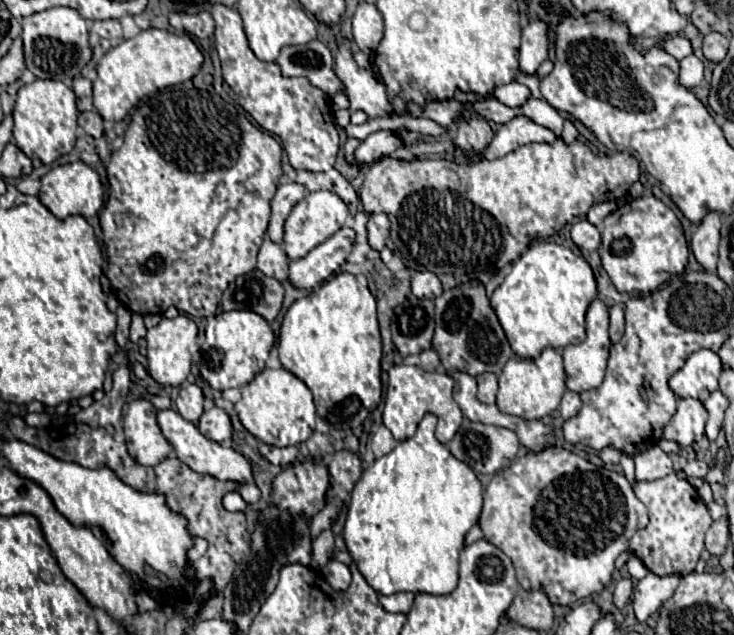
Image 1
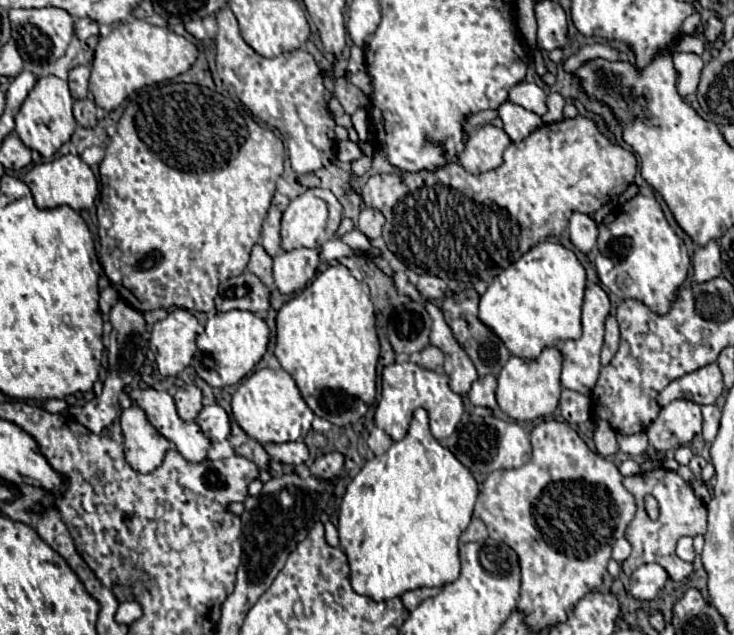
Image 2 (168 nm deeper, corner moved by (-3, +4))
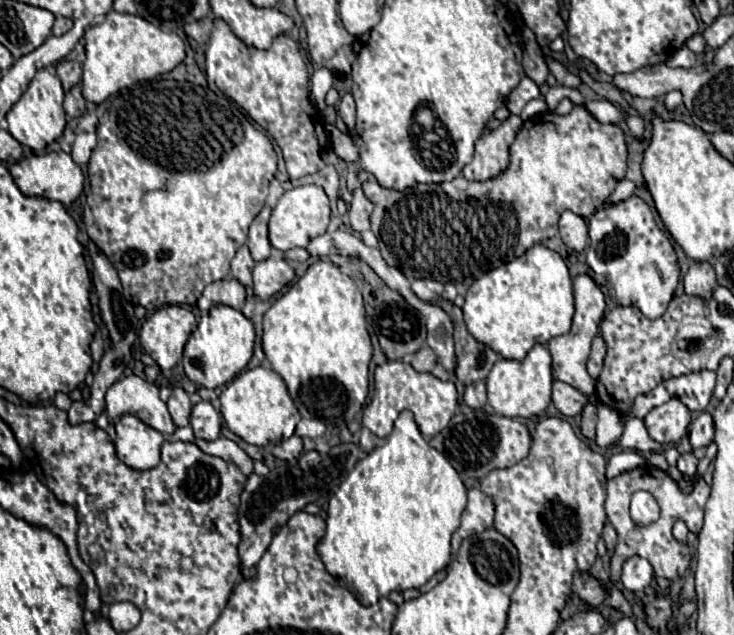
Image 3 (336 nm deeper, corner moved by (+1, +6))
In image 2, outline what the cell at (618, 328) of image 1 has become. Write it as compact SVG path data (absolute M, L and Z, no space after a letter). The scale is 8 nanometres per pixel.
M611 314L605 322L607 326L607 332L605 332L605 344L603 344L603 352L601 352L601 364L605 366L613 354L617 352L617 346L619 346L619 326L617 326L617 318L615 314Z

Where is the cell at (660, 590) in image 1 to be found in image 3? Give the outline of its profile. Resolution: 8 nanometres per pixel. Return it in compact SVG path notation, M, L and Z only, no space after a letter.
M631 556L625 564L623 564L623 572L621 572L621 582L627 590L631 592L639 592L643 588L647 588L653 580L653 568L651 564L641 558L641 556Z

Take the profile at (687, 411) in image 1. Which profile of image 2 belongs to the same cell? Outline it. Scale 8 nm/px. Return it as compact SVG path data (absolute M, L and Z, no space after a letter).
M673 400L646 430L650 446L657 451L687 446L702 431L701 406L689 400Z

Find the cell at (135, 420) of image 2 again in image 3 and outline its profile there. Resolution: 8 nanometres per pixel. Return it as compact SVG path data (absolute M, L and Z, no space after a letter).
M125 414L115 424L117 430L117 456L123 464L135 470L149 470L159 464L159 452L163 444L163 434L149 428L137 416Z

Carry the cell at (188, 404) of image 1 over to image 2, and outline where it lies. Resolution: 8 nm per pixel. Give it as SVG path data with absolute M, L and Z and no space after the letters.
M183 384L177 388L175 394L175 404L177 404L177 412L185 422L193 422L197 418L197 414L201 412L203 404L203 394L195 384Z

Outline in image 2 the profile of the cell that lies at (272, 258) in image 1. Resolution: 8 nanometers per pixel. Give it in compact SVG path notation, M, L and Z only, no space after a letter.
M255 244L251 250L251 260L247 266L249 272L255 272L263 284L271 290L275 290L275 282L273 282L273 256L265 254L265 248L261 244Z

